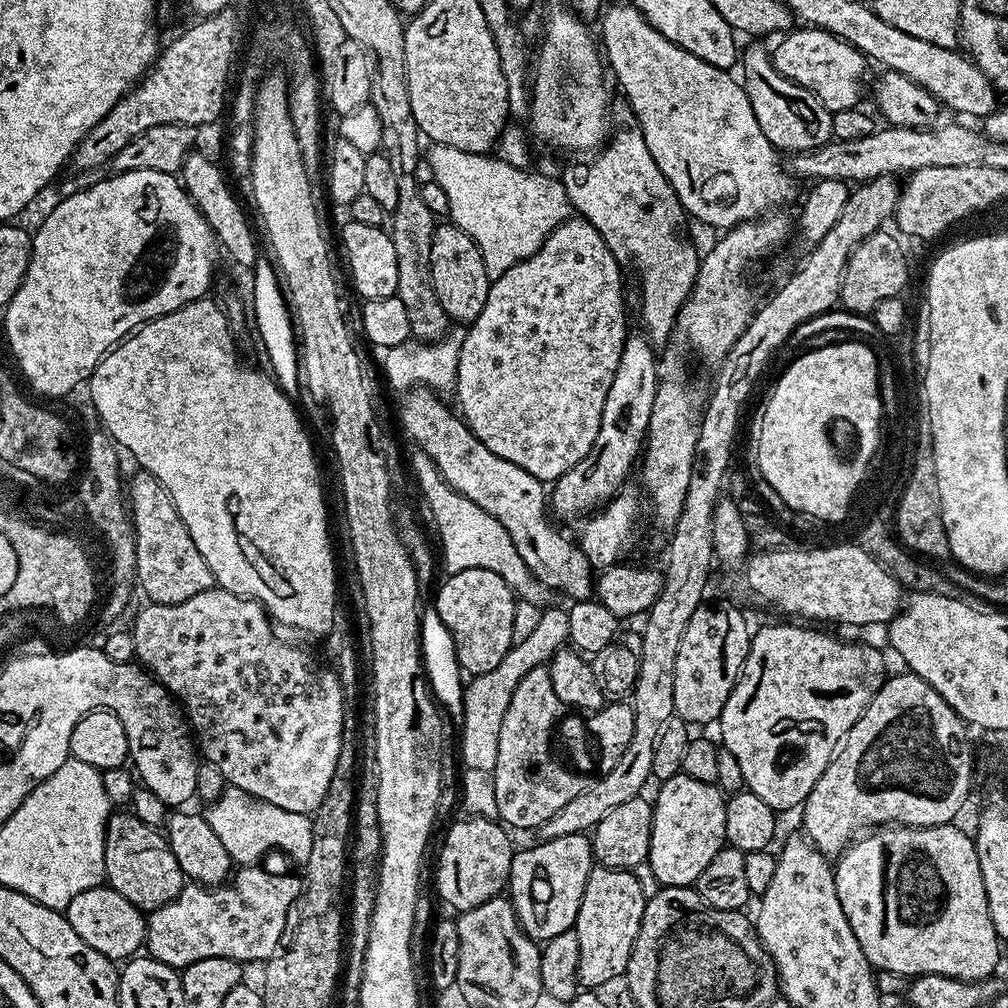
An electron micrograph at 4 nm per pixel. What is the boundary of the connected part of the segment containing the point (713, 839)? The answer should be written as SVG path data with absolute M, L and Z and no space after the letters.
M678 775L659 785L660 793L654 796L652 810L652 841L646 863L654 870L661 886L670 888L686 888L695 885L698 874L710 866L710 858L718 854L720 848L725 847L726 841L726 796L716 784L698 782L698 778Z

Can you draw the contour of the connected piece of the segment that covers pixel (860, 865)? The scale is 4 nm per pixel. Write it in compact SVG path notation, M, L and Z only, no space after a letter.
M955 823L939 824L929 828L910 828L907 826L884 826L879 830L869 831L861 835L851 846L840 853L834 864L836 873L836 893L838 902L842 902L842 910L850 922L850 930L854 930L854 938L858 938L858 946L862 946L862 954L866 954L868 963L873 969L893 972L896 976L915 978L926 974L946 974L959 980L986 980L1000 964L1000 947L1002 941L997 936L990 922L990 914L986 910L986 886L982 882L982 870L978 870L978 854L976 842Z

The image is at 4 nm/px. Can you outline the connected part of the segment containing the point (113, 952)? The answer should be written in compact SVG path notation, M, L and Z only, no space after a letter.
M101 886L82 890L75 898L70 898L66 915L70 926L74 926L74 934L86 942L86 946L94 946L98 954L108 957L113 962L124 962L137 955L145 947L148 925L145 913L135 908L122 894L113 888Z

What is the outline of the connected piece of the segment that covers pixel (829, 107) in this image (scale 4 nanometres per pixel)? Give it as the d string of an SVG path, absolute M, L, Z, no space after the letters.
M800 26L800 29L797 27L781 40L784 41L777 48L771 49L772 65L786 78L798 82L798 86L810 90L810 94L814 94L828 112L850 110L861 103L860 95L863 92L865 95L866 92L864 75L870 64L853 44L847 44L825 28L811 26Z

